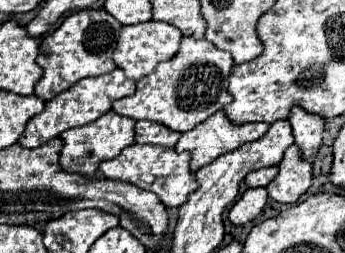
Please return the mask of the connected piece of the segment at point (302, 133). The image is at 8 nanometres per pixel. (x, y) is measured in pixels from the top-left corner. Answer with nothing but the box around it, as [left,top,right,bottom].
[289,107,323,161]

